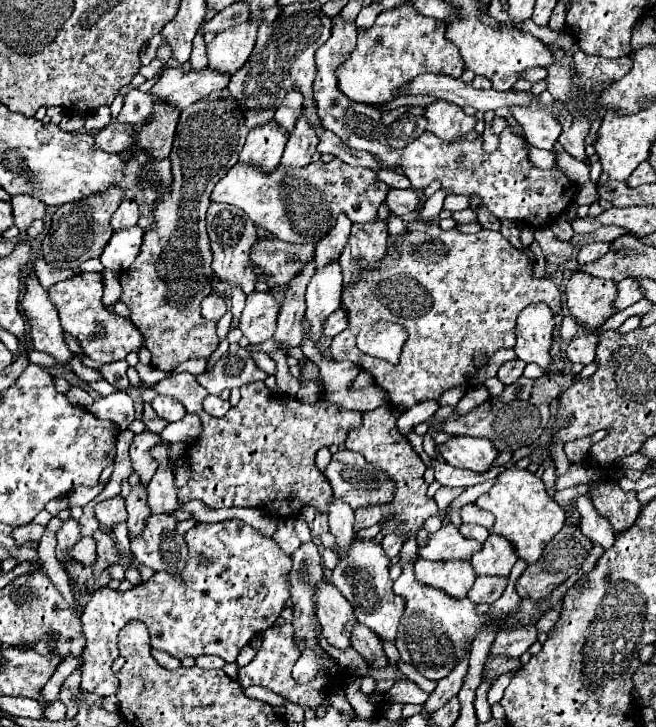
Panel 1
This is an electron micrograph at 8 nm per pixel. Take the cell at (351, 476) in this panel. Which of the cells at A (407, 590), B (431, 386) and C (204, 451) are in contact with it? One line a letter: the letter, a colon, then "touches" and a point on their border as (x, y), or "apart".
A: apart
B: apart
C: touches (329, 484)

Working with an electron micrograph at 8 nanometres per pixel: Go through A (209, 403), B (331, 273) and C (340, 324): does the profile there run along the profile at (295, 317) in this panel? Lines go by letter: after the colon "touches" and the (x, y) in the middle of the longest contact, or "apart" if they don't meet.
A: apart
B: touches (305, 292)
C: apart

